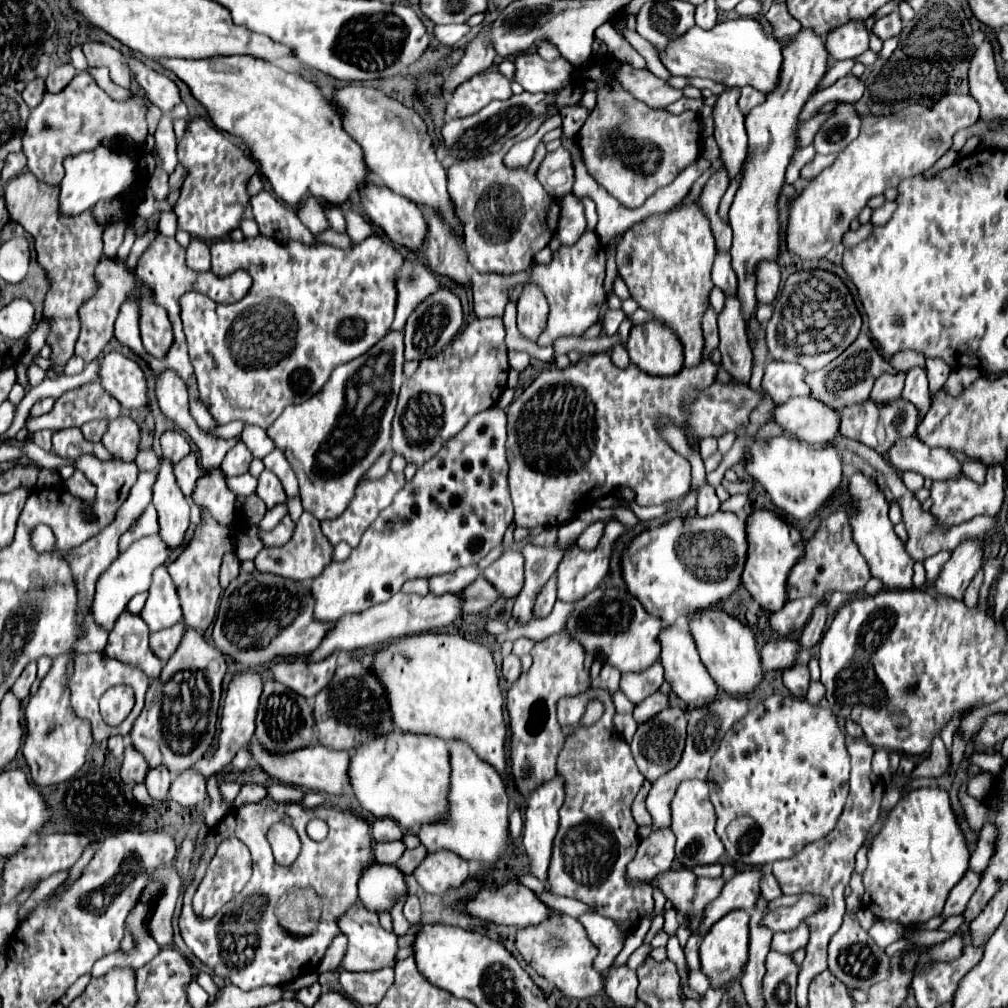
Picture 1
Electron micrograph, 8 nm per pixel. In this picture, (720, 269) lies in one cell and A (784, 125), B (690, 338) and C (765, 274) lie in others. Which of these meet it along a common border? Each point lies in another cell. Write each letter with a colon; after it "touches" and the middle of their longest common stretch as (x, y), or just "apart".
A: touches (734, 271)
B: touches (711, 269)
C: apart

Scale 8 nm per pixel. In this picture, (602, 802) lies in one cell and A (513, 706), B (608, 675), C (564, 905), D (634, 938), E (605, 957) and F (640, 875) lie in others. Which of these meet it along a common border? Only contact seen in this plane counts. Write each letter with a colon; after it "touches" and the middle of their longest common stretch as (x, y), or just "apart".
A: touches (563, 697)
B: touches (602, 687)
C: touches (574, 899)
D: touches (638, 922)
E: touches (611, 918)
F: touches (628, 864)

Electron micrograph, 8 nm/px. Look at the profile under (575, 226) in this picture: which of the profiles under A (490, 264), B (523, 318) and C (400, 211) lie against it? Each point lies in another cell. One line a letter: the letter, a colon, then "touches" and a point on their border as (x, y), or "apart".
A: touches (558, 216)
B: apart
C: apart

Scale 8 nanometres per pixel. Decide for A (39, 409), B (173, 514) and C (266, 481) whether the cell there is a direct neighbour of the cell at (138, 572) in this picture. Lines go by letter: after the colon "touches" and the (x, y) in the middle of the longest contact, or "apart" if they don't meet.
A: apart
B: touches (163, 542)
C: apart

